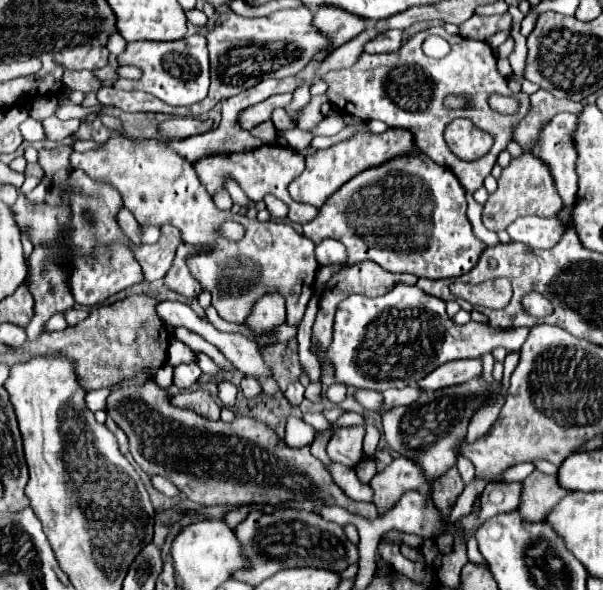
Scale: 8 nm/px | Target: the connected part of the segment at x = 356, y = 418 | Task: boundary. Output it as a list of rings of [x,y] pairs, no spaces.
[[[344,412],[335,422],[337,427],[350,427],[356,425],[364,425],[364,418],[355,412]]]

